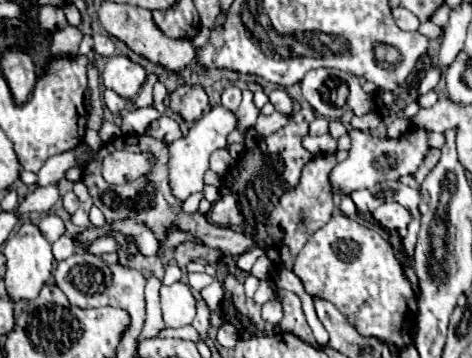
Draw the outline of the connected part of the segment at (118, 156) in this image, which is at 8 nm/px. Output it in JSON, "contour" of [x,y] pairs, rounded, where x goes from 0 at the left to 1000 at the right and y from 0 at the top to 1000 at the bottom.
{"contour":[[[242,422],[220,439],[216,489],[233,517],[263,517],[314,489],[331,461],[331,433],[318,422]]]}

